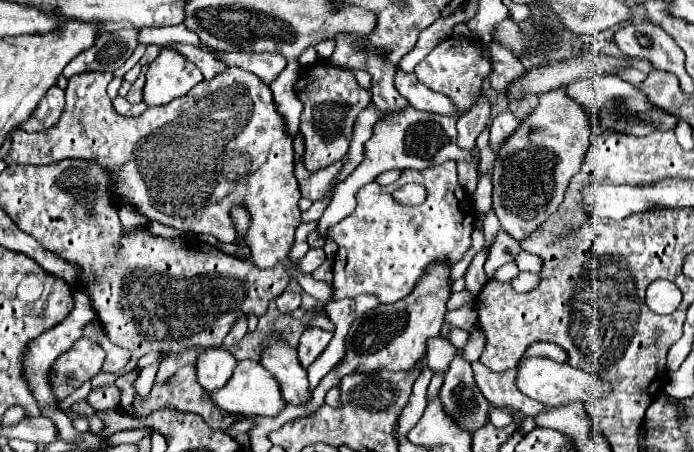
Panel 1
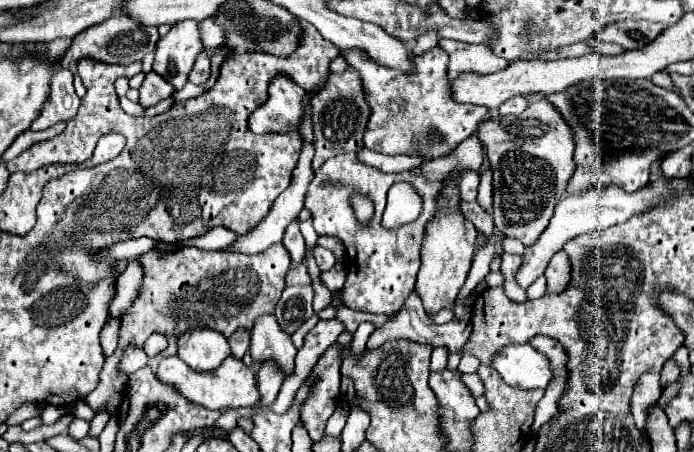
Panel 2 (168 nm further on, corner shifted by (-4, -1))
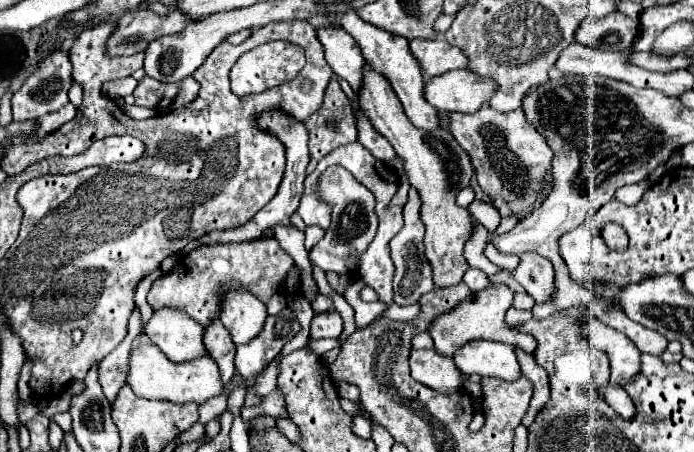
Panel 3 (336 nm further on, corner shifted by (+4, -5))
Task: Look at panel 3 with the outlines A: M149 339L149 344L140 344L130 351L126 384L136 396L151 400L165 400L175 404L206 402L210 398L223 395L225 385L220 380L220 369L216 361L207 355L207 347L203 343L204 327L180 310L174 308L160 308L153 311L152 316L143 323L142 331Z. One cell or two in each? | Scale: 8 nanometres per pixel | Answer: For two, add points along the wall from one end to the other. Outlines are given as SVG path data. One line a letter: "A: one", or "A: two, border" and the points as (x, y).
A: two, border (150, 343), (152, 342), (173, 362), (185, 362), (188, 359), (206, 355)

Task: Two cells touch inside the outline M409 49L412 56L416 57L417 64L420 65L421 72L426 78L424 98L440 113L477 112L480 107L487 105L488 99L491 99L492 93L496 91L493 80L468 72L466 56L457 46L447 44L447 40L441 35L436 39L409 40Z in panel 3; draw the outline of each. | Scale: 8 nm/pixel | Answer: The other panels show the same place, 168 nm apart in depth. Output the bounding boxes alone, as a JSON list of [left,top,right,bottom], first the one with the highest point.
[[409,35,467,79],[424,69,496,114]]

